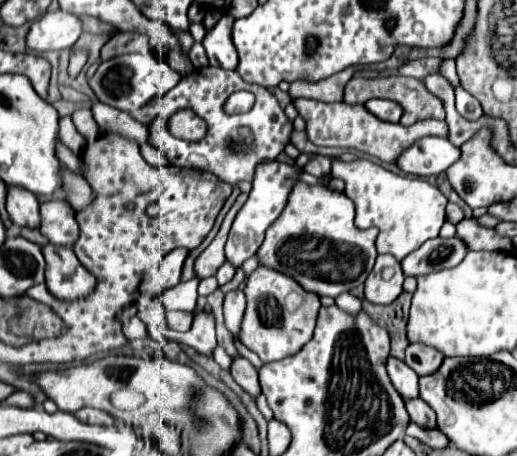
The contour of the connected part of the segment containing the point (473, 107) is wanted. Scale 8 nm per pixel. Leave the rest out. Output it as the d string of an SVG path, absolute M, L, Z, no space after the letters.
M455 87L454 89L456 109L462 117L475 121L484 115L482 105L470 93L466 93L462 87Z

